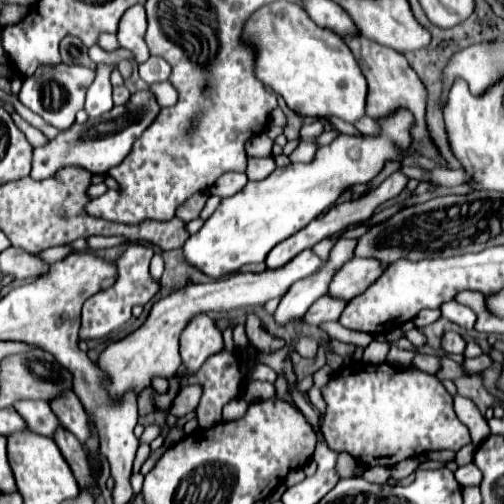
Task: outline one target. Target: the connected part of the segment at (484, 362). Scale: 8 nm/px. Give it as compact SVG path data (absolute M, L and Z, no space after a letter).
M481 355L481 357L475 357L475 359L465 359L465 363L463 363L467 375L479 373L479 371L487 369L489 365L493 365L493 359L489 355Z

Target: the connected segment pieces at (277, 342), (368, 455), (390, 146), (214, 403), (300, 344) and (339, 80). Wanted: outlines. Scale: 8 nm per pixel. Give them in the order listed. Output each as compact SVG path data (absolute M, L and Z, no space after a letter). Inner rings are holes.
M249 315L247 317L247 339L249 339L249 345L253 349L257 349L259 353L273 353L277 349L281 349L285 343L283 339L275 339L271 337L263 327L261 327L261 321L255 317L255 315Z
M353 363L339 373L331 377L331 381L321 389L323 399L327 403L327 411L323 417L321 431L335 451L347 451L351 453L359 463L371 467L371 465L385 465L393 467L395 463L417 457L427 451L441 451L451 449L459 451L463 445L471 441L469 429L457 419L453 411L453 397L447 393L447 389L441 385L441 381L435 375L423 373L423 371L403 371L389 363L379 365L363 365Z
M399 111L399 115L383 119L379 137L339 135L333 143L319 147L313 163L291 163L287 167L277 167L263 181L249 181L239 193L223 199L205 225L187 239L183 247L185 263L213 279L235 273L247 263L263 263L277 243L335 205L337 197L349 185L369 183L389 159L401 161L399 149L407 149L411 141L407 127L411 127L411 115Z
M229 351L215 353L199 369L199 373L191 375L191 379L183 379L183 385L191 383L203 383L203 399L197 407L199 427L207 429L215 423L221 423L223 405L235 399L241 391L241 373L237 357Z
M301 337L301 339L295 341L295 351L301 353L303 357L315 357L317 355L317 349L319 349L319 345L311 337Z
M271 3L261 7L247 23L247 41L257 43L257 75L279 93L287 107L309 117L339 117L355 125L365 117L367 81L343 37L319 27L303 7L295 3Z

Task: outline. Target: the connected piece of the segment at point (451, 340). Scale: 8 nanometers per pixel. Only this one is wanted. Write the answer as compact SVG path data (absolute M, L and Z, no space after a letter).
M453 331L445 333L443 339L441 339L441 343L443 343L443 349L449 355L463 355L465 353L465 347L467 347L467 343L463 341L463 337L459 333L453 333Z

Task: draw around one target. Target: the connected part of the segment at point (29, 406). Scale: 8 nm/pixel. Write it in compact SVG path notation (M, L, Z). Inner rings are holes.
M23 401L23 403L15 403L15 409L19 411L19 415L23 415L23 419L27 419L29 431L33 431L37 435L53 437L53 433L59 427L59 419L53 413L49 403Z

